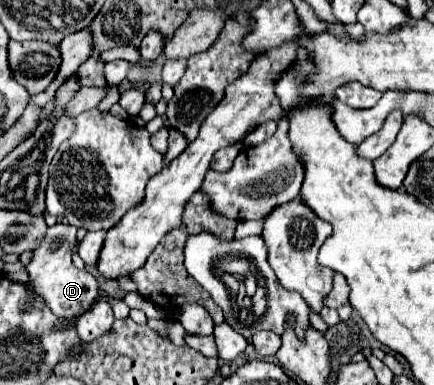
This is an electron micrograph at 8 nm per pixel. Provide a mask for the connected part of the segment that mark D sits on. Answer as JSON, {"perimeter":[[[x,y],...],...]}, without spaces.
{"perimeter":[[[55,224],[49,228],[49,234],[45,234],[45,240],[33,252],[33,258],[27,264],[33,292],[43,296],[47,306],[57,316],[63,316],[63,318],[77,318],[83,312],[87,312],[97,300],[99,288],[101,288],[97,278],[91,272],[79,270],[71,262],[71,254],[75,246],[77,246],[77,228],[71,224]]]}

